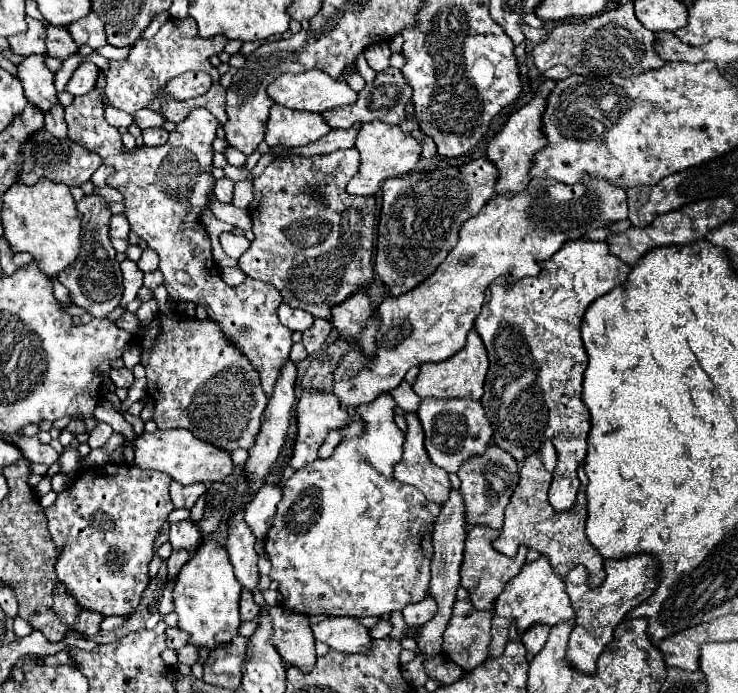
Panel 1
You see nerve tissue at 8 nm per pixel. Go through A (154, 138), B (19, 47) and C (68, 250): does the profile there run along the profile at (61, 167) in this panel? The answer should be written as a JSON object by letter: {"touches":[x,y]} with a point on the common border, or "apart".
{"A":"apart","B":"apart","C":{"touches":[45,178]}}

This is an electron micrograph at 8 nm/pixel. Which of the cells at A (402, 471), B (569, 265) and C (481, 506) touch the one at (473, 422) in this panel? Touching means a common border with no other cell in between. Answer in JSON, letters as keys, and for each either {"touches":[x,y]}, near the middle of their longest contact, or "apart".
{"A":{"touches":[425,448]},"B":{"touches":[487,419]},"C":{"touches":[472,457]}}

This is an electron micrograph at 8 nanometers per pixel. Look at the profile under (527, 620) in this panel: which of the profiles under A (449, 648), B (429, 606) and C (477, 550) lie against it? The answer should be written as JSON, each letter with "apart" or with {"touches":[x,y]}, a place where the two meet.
{"A":{"touches":[491,634]},"B":"apart","C":{"touches":[505,586]}}

